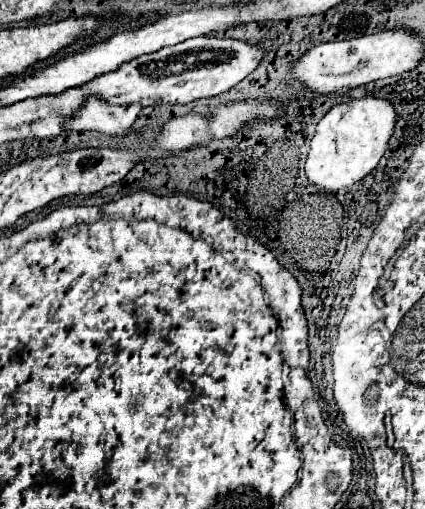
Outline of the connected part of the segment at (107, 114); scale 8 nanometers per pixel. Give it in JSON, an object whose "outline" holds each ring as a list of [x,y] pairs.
{"outline":[[[89,98],[85,106],[79,110],[79,114],[65,124],[65,128],[71,130],[97,130],[101,134],[109,136],[133,136],[133,124],[139,114],[139,106],[115,106],[107,104],[99,98]]]}

